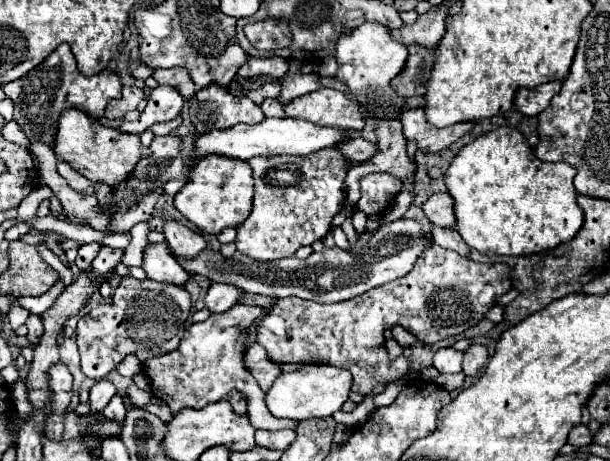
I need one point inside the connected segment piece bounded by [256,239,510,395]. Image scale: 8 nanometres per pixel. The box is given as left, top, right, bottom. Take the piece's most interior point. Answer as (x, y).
(444, 294)

